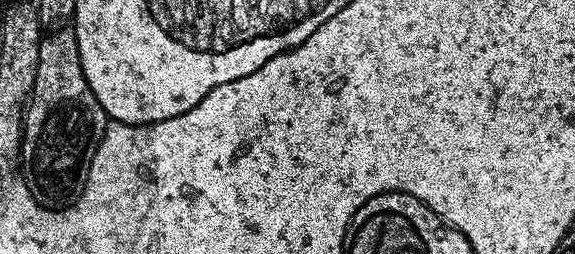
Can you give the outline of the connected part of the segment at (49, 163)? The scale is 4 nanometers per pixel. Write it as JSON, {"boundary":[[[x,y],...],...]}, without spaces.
{"boundary":[[[70,27],[51,28],[40,43],[36,83],[30,92],[22,126],[20,177],[38,205],[65,209],[82,194],[92,155],[96,155],[100,139],[104,139],[107,124],[104,107],[100,107],[84,75],[77,32]]]}

